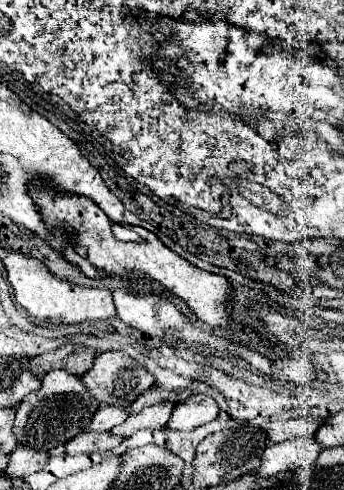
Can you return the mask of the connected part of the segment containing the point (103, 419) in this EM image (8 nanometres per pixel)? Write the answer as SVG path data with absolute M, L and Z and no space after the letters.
M101 406L89 426L89 430L99 430L99 432L109 432L113 426L125 422L125 418L129 416L127 408L119 408L119 406Z

